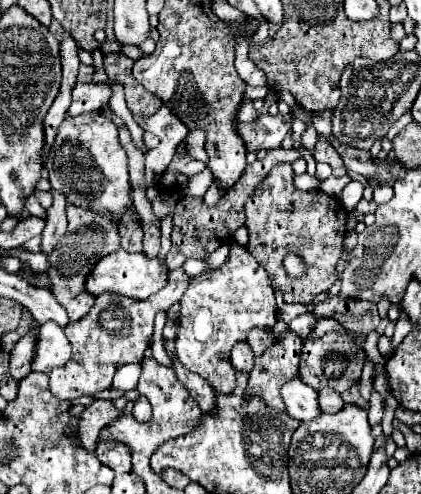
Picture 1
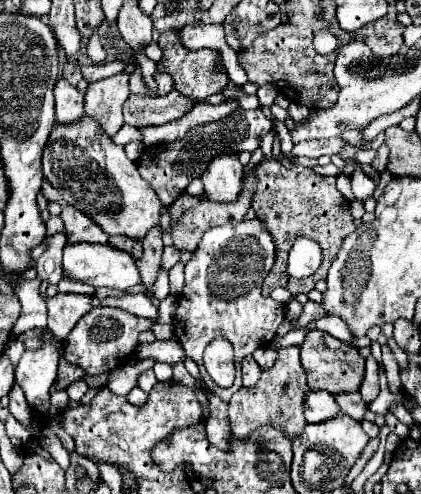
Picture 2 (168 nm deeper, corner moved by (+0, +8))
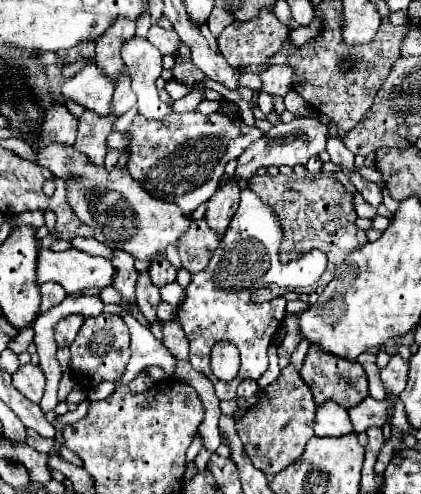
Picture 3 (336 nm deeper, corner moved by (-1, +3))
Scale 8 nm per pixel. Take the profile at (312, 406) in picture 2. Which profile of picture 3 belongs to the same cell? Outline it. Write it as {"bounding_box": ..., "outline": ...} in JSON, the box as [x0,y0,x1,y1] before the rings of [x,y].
{"bounding_box":[314,401,352,437],"outline":[[[330,401],[316,407],[314,433],[318,437],[340,437],[350,431],[352,431],[352,425],[344,407]]]}

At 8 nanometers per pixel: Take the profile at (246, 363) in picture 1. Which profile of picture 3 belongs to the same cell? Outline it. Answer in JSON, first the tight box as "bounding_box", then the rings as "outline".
{"bounding_box":[238,379,258,399],"outline":[[[244,379],[242,381],[242,385],[238,387],[238,397],[240,399],[250,399],[252,395],[256,395],[258,393],[258,381],[252,381],[252,379]]]}

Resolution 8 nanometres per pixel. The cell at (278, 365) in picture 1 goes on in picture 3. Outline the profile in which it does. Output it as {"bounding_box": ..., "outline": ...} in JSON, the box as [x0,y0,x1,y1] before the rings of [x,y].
{"bounding_box":[236,363,316,475],"outline":[[[288,363],[280,377],[256,393],[252,399],[238,399],[236,419],[236,433],[244,443],[244,451],[254,463],[256,469],[264,471],[266,475],[276,475],[284,467],[304,453],[306,441],[314,435],[312,421],[314,421],[316,403],[312,391],[302,381],[298,369]]]}

